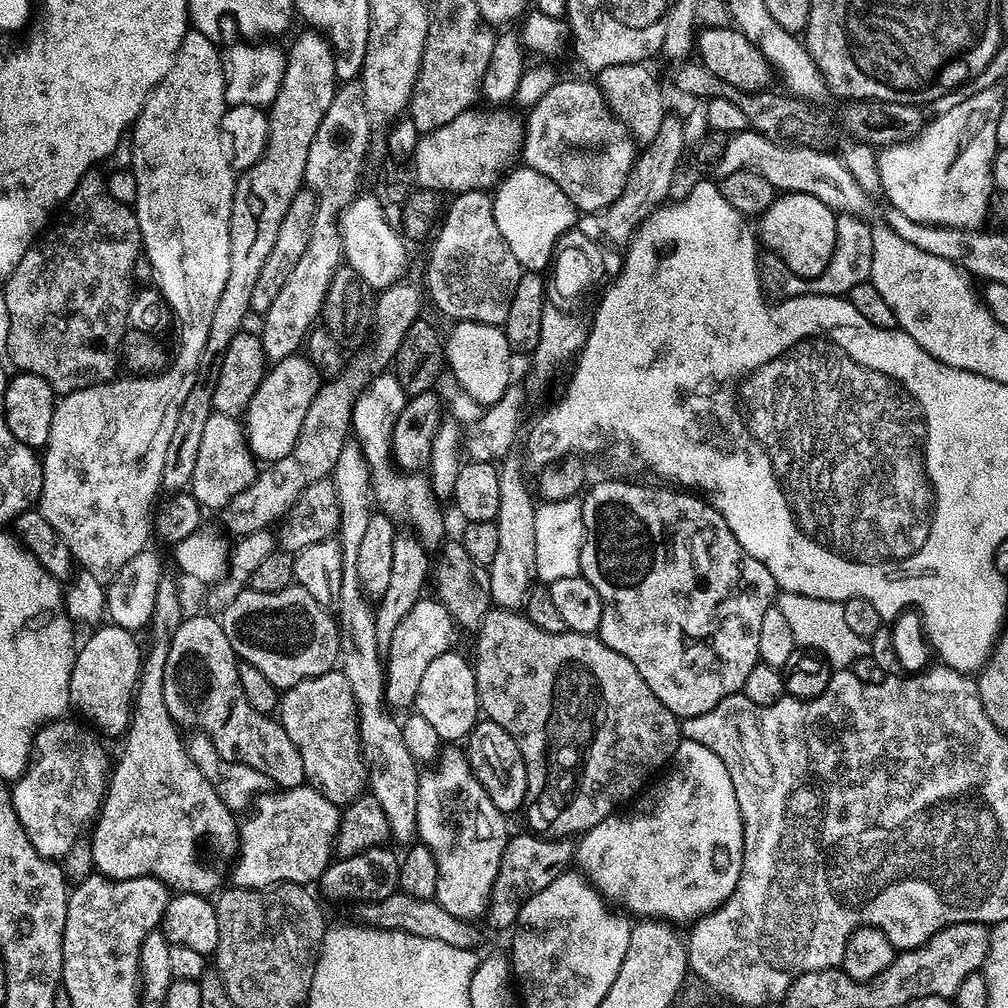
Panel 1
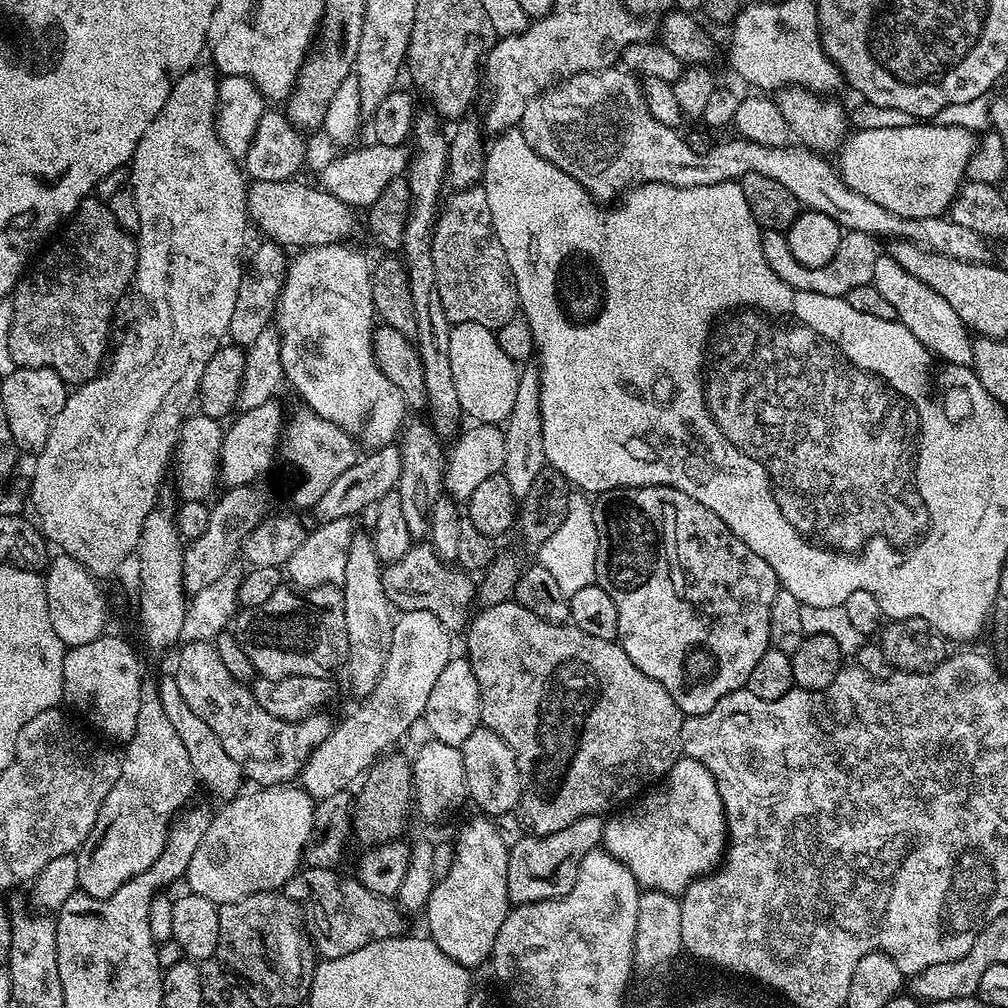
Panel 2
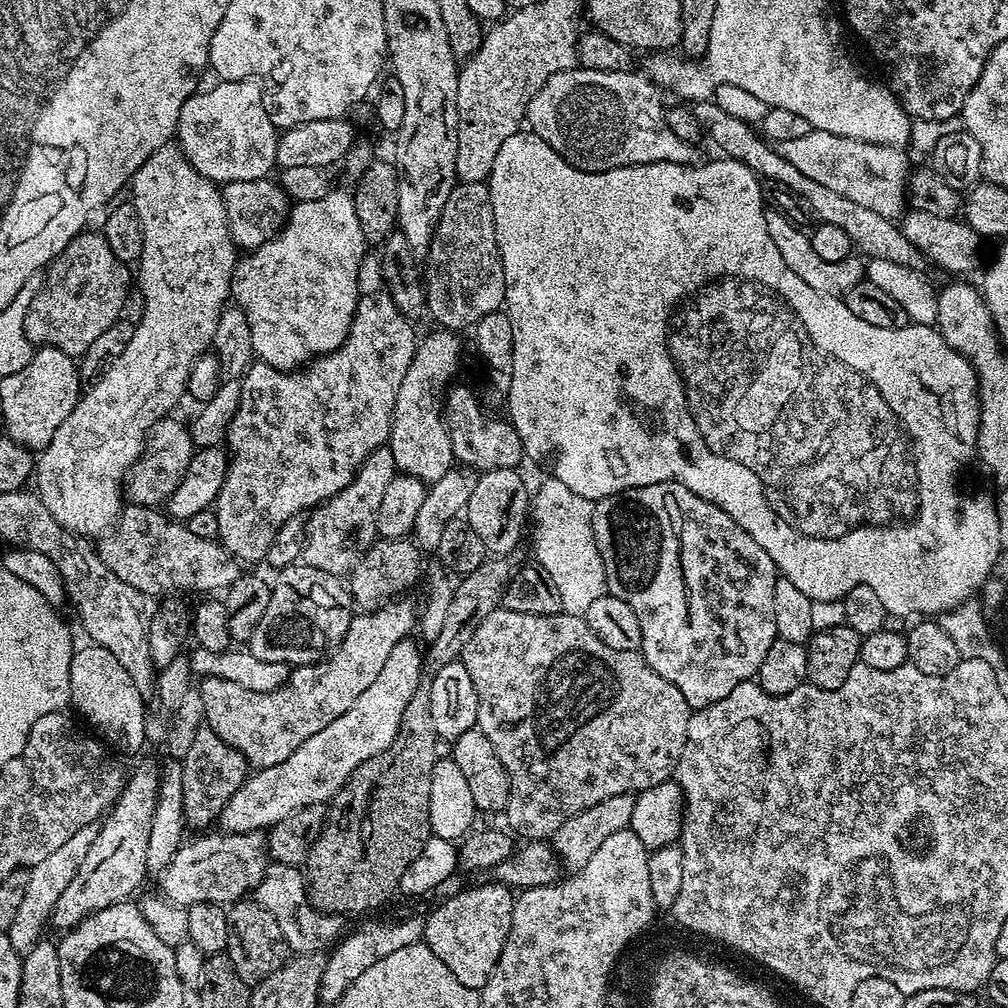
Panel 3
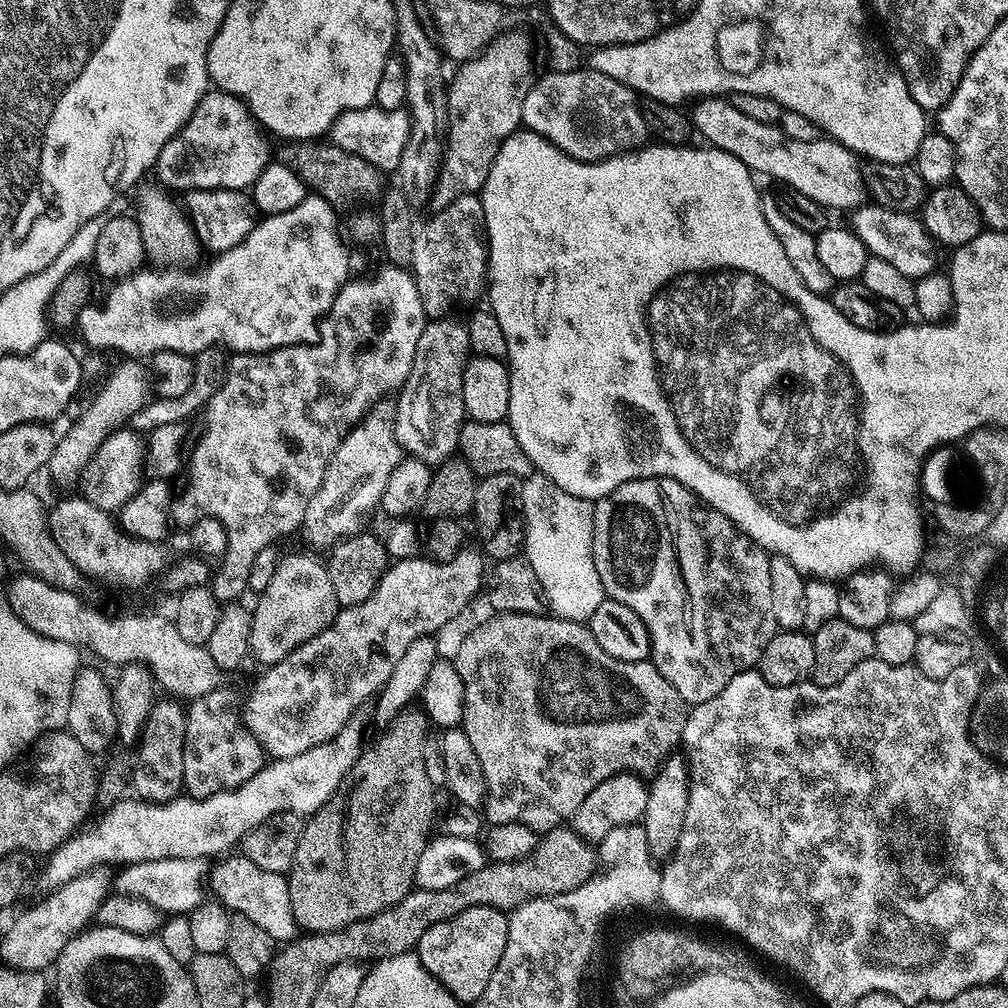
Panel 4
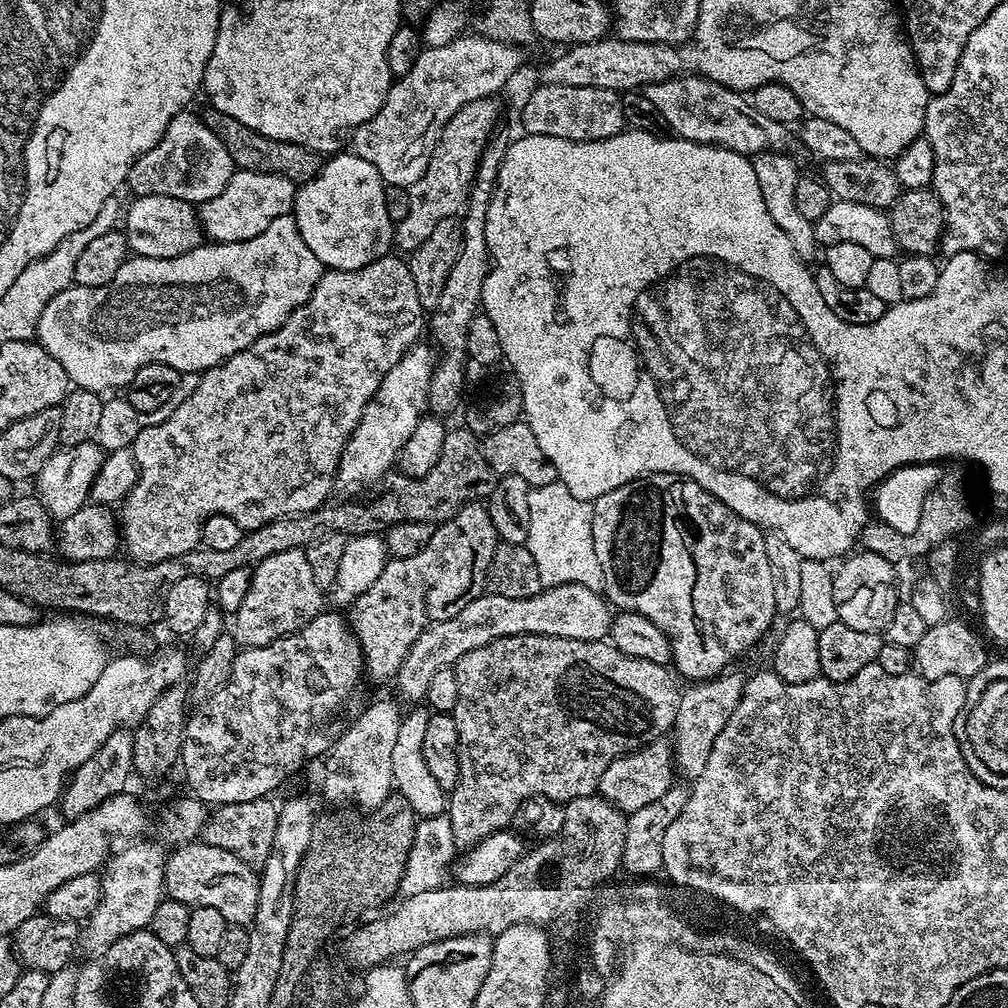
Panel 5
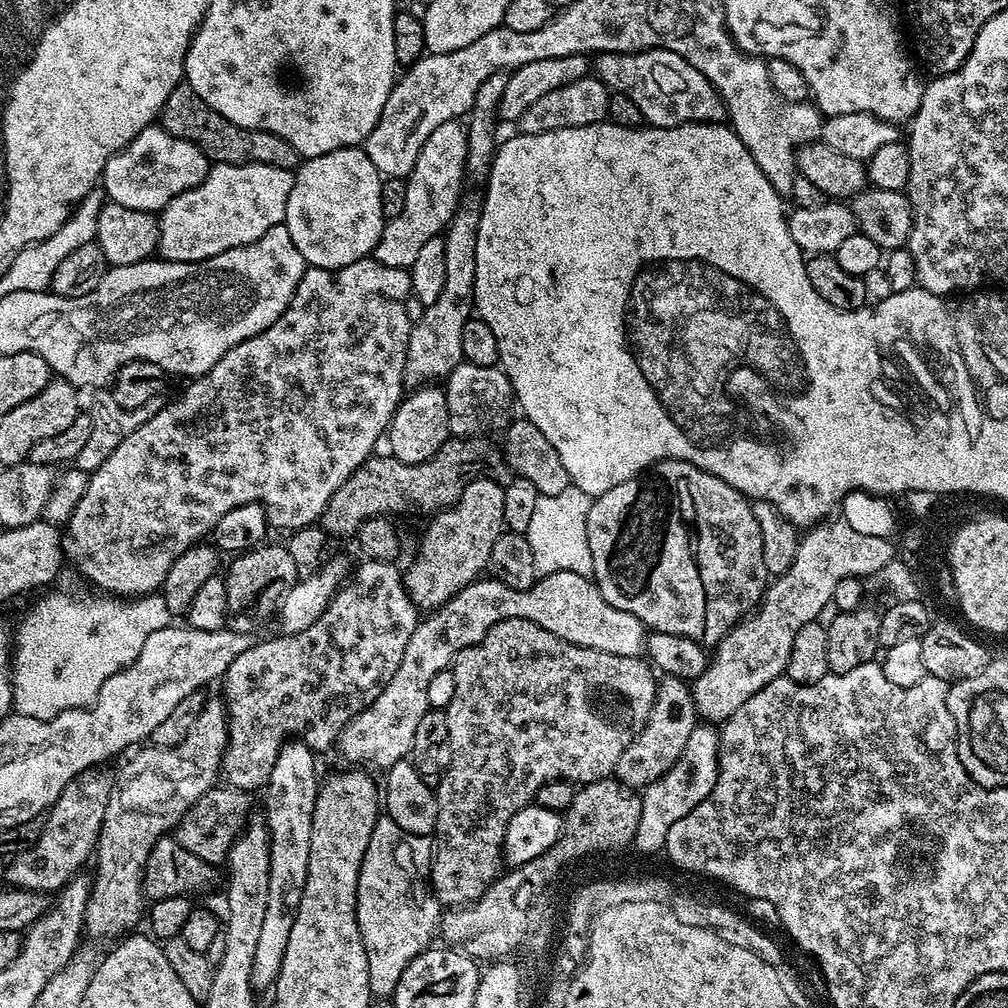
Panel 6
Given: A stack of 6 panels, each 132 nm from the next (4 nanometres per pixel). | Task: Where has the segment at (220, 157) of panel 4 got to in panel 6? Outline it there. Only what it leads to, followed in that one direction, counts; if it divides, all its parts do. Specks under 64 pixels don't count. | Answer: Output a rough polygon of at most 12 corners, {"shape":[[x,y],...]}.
{"shape":[[149,126],[108,159],[102,191],[156,214],[202,183],[207,154]]}

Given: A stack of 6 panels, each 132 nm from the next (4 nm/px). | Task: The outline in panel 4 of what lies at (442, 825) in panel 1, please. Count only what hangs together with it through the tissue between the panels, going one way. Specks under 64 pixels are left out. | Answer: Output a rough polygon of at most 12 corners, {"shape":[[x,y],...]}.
{"shape":[[476,906],[430,926],[414,951],[461,1005],[486,990],[508,916]]}

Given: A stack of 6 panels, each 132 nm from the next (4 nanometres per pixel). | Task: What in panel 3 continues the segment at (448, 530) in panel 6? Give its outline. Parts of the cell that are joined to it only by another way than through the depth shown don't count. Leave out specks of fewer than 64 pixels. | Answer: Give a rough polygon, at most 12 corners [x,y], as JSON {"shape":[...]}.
{"shape":[[408,598],[353,615],[273,692],[205,676],[203,723],[253,769],[342,718],[411,637]]}

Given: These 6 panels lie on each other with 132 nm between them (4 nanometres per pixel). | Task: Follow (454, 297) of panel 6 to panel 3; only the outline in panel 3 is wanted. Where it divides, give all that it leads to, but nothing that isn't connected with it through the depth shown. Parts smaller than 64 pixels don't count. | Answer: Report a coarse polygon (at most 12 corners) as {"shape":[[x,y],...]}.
{"shape":[[375,448],[307,517],[303,563],[350,573],[398,469]]}

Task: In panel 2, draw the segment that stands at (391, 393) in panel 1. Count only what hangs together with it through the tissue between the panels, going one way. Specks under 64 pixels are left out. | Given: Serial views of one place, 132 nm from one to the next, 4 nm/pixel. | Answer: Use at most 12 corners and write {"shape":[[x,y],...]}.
{"shape":[[297,251],[276,306],[284,380],[377,450],[406,422],[372,357],[370,264]]}

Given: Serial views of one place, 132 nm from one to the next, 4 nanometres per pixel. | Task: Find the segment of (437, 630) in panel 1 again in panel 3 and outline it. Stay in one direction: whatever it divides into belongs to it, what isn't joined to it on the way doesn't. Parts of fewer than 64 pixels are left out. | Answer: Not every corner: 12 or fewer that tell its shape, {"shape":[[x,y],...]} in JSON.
{"shape":[[405,638],[342,718],[253,771],[226,832],[327,805],[390,746],[424,671]]}

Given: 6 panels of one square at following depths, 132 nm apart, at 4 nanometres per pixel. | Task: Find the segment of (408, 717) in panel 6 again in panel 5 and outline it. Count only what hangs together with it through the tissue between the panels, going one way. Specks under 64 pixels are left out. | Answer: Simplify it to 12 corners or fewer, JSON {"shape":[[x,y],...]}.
{"shape":[[563,584],[534,598],[482,594],[418,638],[396,671],[405,705],[462,654],[498,638],[603,640],[613,609]]}

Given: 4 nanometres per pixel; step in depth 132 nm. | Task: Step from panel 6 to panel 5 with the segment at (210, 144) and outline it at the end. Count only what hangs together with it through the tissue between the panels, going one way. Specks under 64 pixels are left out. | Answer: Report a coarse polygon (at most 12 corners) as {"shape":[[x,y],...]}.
{"shape":[[211,106],[202,119],[237,169],[290,178],[320,172],[322,156],[266,138]]}

